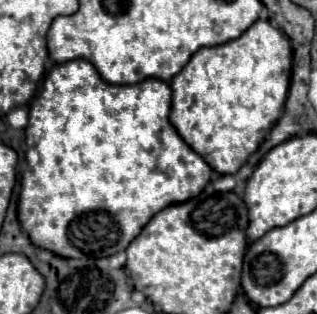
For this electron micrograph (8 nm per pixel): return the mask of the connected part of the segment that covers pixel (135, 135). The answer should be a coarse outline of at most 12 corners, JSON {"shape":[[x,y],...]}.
{"shape":[[60,63],[30,103],[18,221],[110,257],[212,169],[160,79]]}

